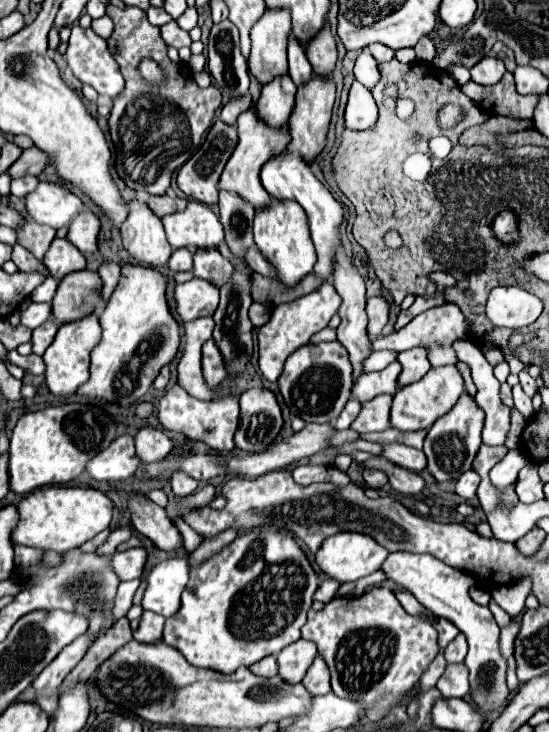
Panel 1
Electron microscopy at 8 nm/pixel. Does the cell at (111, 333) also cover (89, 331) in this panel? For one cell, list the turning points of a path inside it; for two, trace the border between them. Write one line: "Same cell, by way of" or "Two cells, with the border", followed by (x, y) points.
Two cells, with the border (76, 396), (82, 384), (85, 384), (89, 378), (90, 350), (96, 347), (99, 339), (101, 339), (101, 326), (98, 314)

